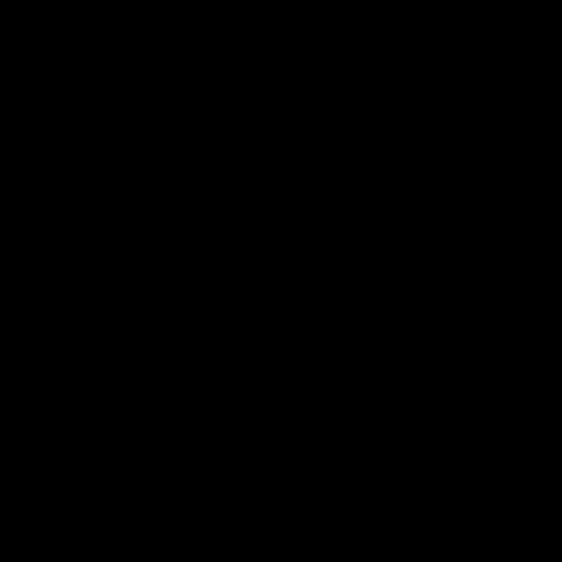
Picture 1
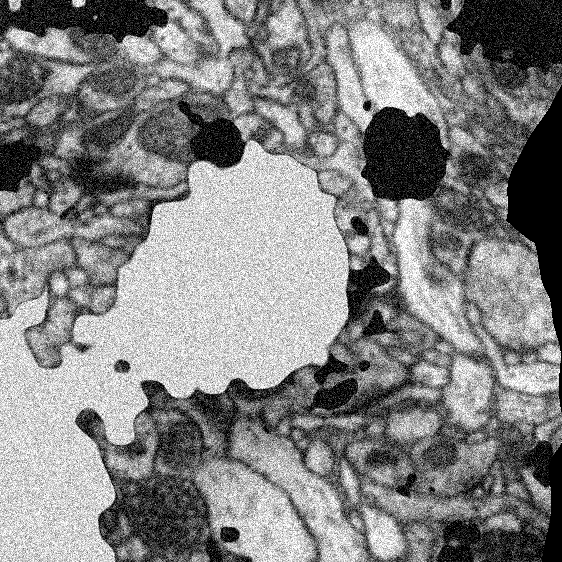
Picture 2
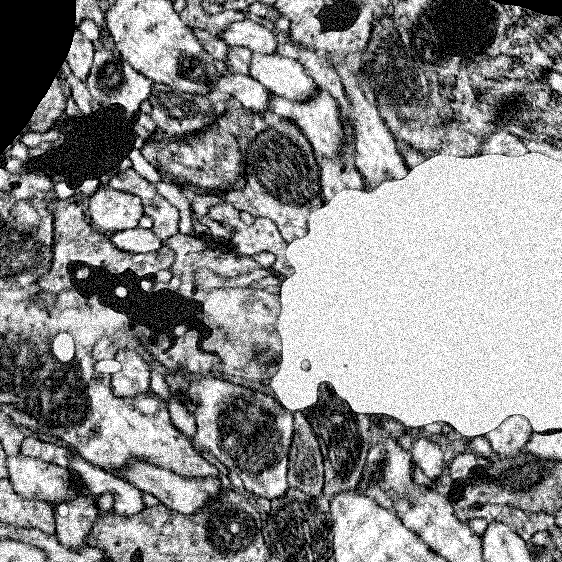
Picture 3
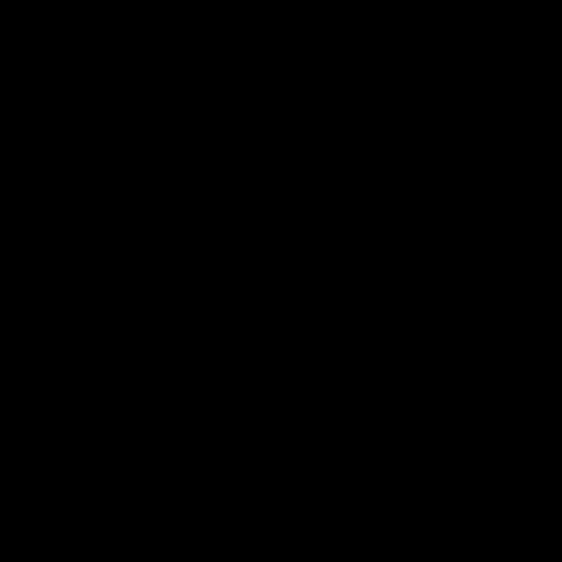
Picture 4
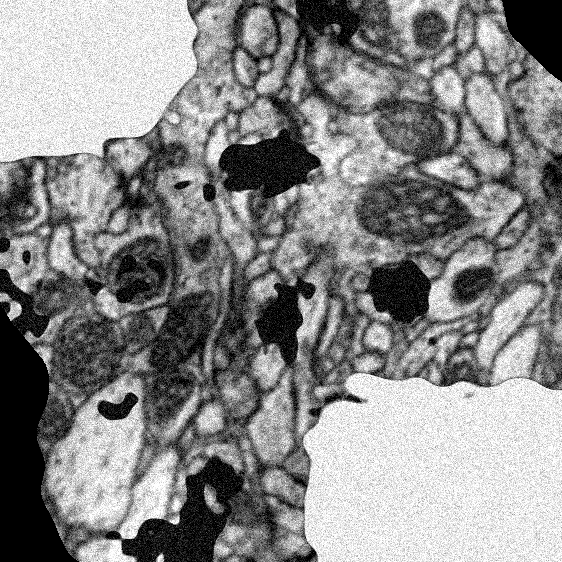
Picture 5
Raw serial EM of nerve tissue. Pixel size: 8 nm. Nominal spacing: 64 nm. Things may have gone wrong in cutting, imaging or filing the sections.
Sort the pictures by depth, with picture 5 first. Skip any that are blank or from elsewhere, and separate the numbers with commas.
5, 3, 2

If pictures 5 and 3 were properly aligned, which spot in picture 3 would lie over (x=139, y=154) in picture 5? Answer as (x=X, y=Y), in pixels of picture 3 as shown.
(x=134, y=360)

